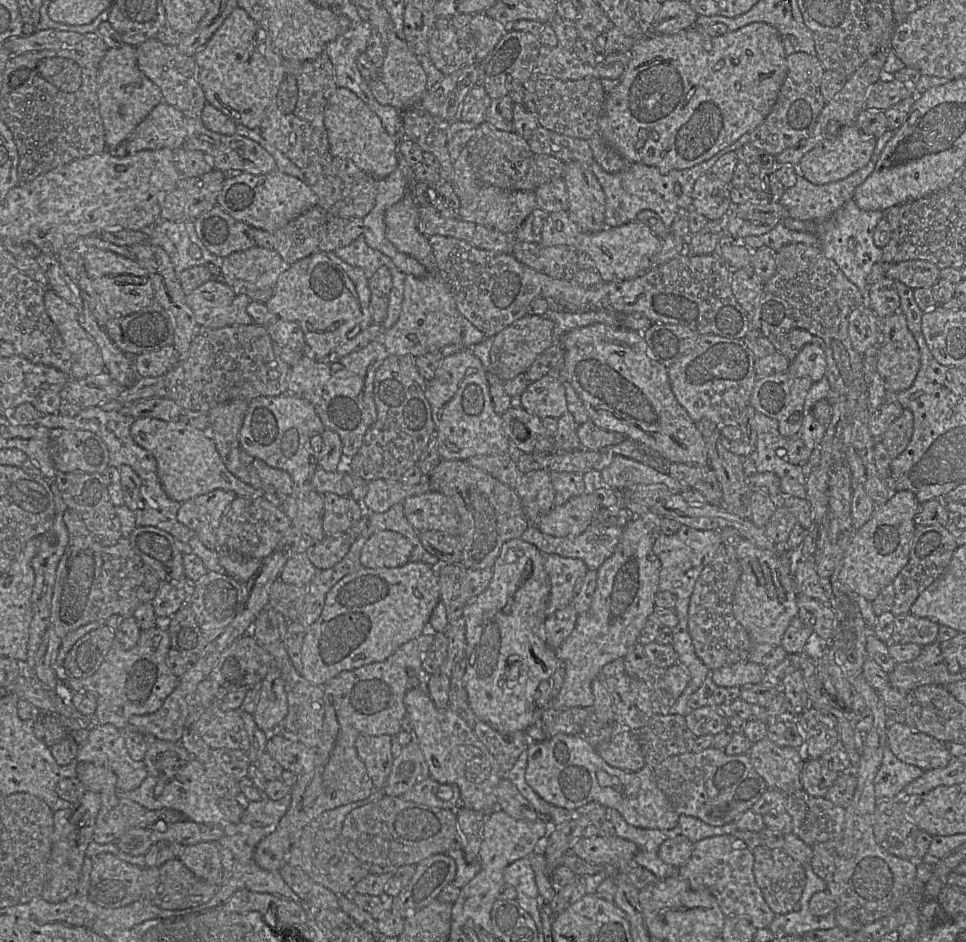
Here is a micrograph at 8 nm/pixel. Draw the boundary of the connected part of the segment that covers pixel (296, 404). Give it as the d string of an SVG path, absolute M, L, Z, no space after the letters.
M291 394L259 396L248 402L239 442L251 457L286 471L296 484L303 484L312 482L318 469L317 455L322 449L321 435L325 429L308 401Z

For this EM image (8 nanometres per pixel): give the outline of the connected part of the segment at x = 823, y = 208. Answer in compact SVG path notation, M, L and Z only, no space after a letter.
M888 129L882 136L880 136L876 140L873 155L867 165L842 180L823 185L815 185L800 175L800 171L798 169L796 184L793 187L786 188L779 201L784 208L784 218L796 217L802 220L813 220L814 218L818 220L825 220L825 218L827 219L834 214L838 209L845 205L847 201L853 199L855 189L861 185L874 171L876 163L884 147L893 137L894 133L895 132Z

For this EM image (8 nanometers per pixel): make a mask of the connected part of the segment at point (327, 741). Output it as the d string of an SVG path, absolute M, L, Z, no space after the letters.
M426 630L417 638L401 645L389 658L382 662L370 663L353 670L345 670L323 684L324 690L324 723L322 737L316 749L314 768L299 776L291 787L291 802L285 815L279 820L276 829L263 838L255 849L256 864L264 870L279 871L288 863L290 850L301 831L314 825L317 817L324 811L348 804L357 800L365 800L371 796L375 787L370 779L365 764L359 758L355 741L360 735L396 736L401 730L401 721L406 716L404 697L407 691L417 686L425 687L426 674L422 670L422 660L429 650L434 632Z

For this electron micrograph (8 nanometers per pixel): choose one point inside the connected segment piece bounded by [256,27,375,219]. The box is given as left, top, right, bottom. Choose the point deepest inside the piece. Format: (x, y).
(293, 123)

